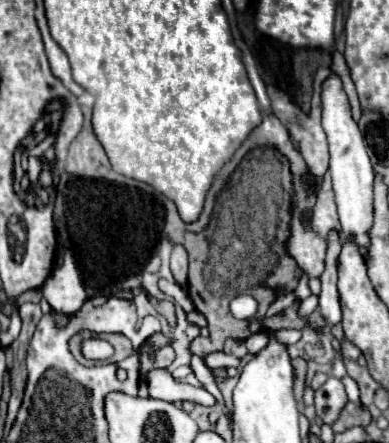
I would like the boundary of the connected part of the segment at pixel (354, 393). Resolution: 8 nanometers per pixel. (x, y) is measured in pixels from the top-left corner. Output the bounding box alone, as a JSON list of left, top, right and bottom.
[342,376,360,402]

